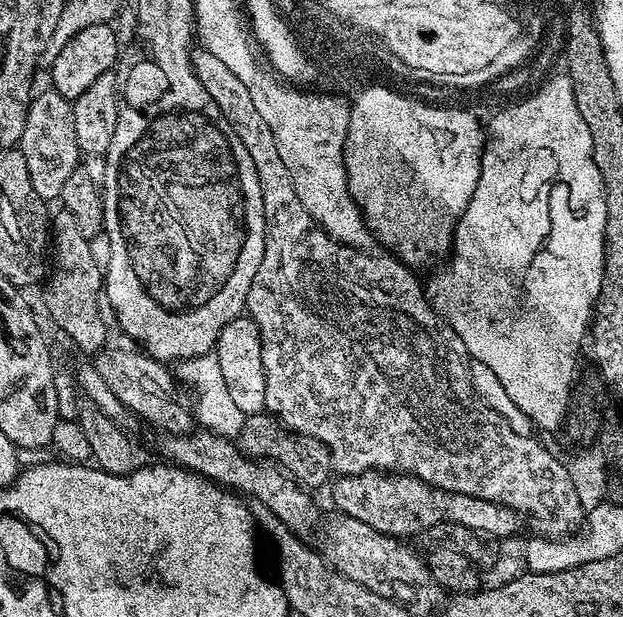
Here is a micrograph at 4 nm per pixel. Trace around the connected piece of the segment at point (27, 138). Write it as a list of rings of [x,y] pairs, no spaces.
[[[46,89],[34,96],[25,117],[25,133],[21,133],[17,149],[25,157],[29,168],[29,181],[33,181],[33,190],[44,201],[59,199],[61,189],[65,189],[65,180],[73,169],[81,166],[81,152],[77,145],[77,133],[73,126],[72,100],[61,97],[54,89]]]

